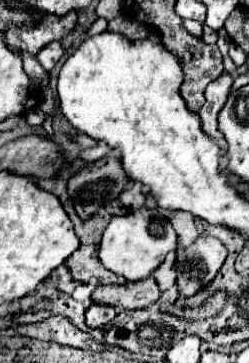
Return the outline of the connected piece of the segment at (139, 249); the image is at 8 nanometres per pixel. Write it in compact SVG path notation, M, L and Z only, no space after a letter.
M140 207L126 215L112 217L102 235L98 257L104 263L104 267L112 273L124 275L128 281L138 281L146 279L166 259L166 255L176 249L176 243L178 235L168 217L164 217L160 209Z

